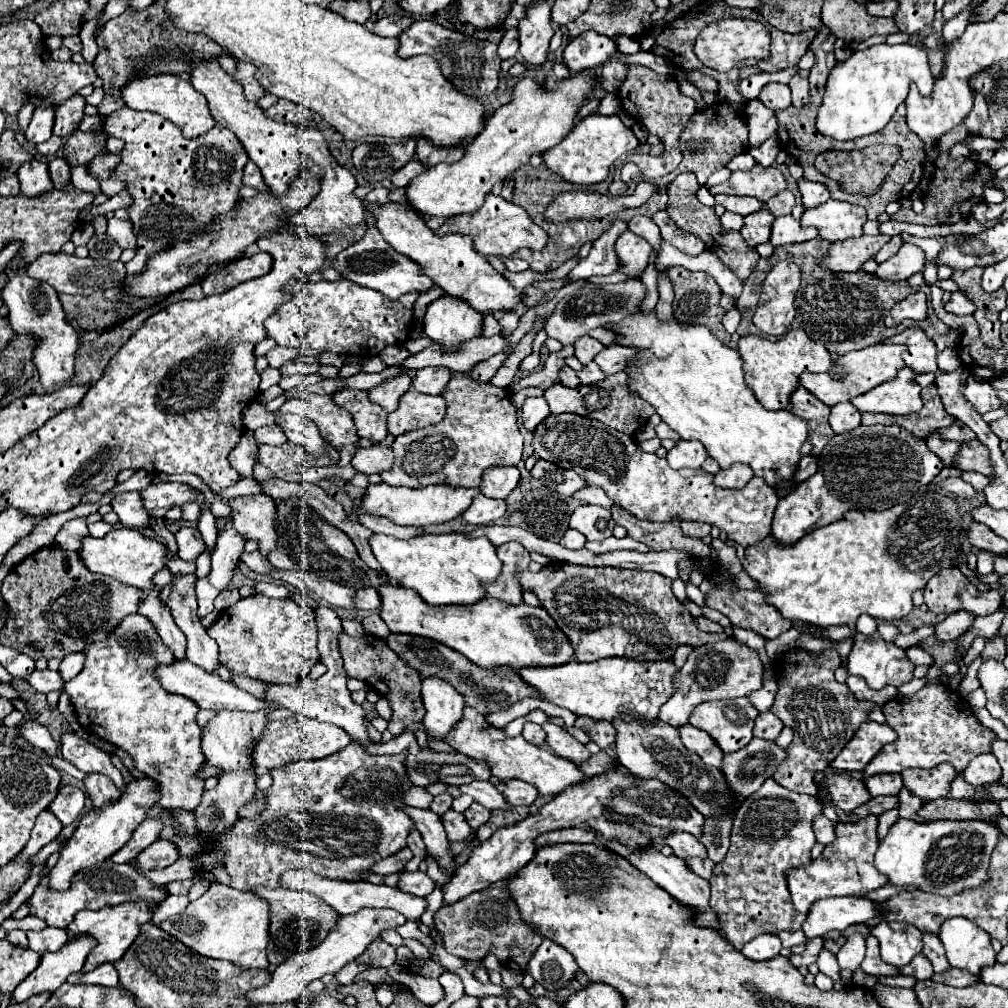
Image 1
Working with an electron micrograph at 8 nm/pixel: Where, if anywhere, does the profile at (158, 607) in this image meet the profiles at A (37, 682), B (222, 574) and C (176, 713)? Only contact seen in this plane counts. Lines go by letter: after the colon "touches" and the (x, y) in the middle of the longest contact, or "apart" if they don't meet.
A: apart
B: apart
C: touches (158, 634)

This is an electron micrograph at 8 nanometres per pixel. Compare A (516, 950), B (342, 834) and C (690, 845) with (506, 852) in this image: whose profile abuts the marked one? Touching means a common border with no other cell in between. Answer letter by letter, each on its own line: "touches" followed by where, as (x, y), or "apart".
A: touches (473, 892)
B: apart
C: touches (685, 831)

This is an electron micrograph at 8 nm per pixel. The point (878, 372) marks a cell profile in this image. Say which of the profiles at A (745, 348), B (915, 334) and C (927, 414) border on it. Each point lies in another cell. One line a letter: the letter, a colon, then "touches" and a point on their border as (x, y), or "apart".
A: touches (815, 372)
B: touches (902, 353)
C: apart

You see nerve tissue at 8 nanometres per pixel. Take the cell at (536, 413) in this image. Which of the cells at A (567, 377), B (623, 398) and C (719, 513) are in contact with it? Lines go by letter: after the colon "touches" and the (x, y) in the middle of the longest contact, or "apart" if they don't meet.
A: apart
B: touches (547, 403)
C: touches (541, 421)

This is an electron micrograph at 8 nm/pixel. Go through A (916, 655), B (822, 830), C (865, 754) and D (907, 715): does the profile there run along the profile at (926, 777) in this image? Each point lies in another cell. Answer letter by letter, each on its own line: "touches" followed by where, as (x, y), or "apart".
A: apart
B: apart
C: apart
D: touches (932, 767)

